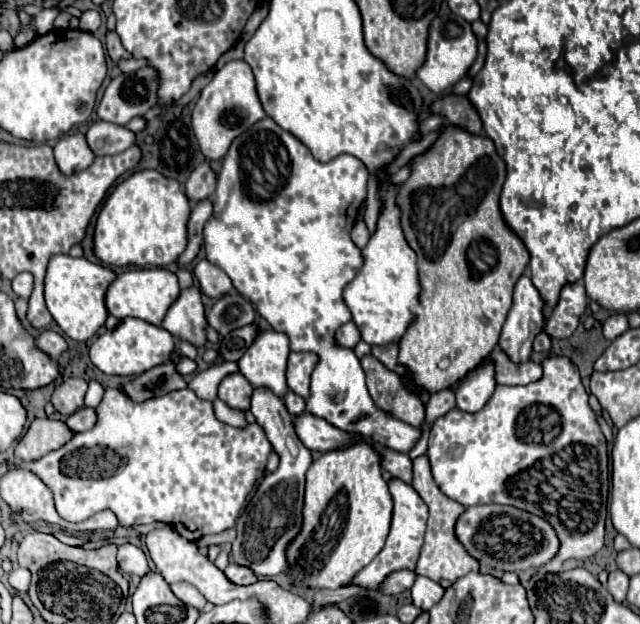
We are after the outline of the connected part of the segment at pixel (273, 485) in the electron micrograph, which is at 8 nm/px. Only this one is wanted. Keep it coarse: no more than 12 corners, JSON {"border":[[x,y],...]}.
{"border":[[270,390],[250,410],[278,452],[236,522],[232,562],[286,572],[312,456]]}

